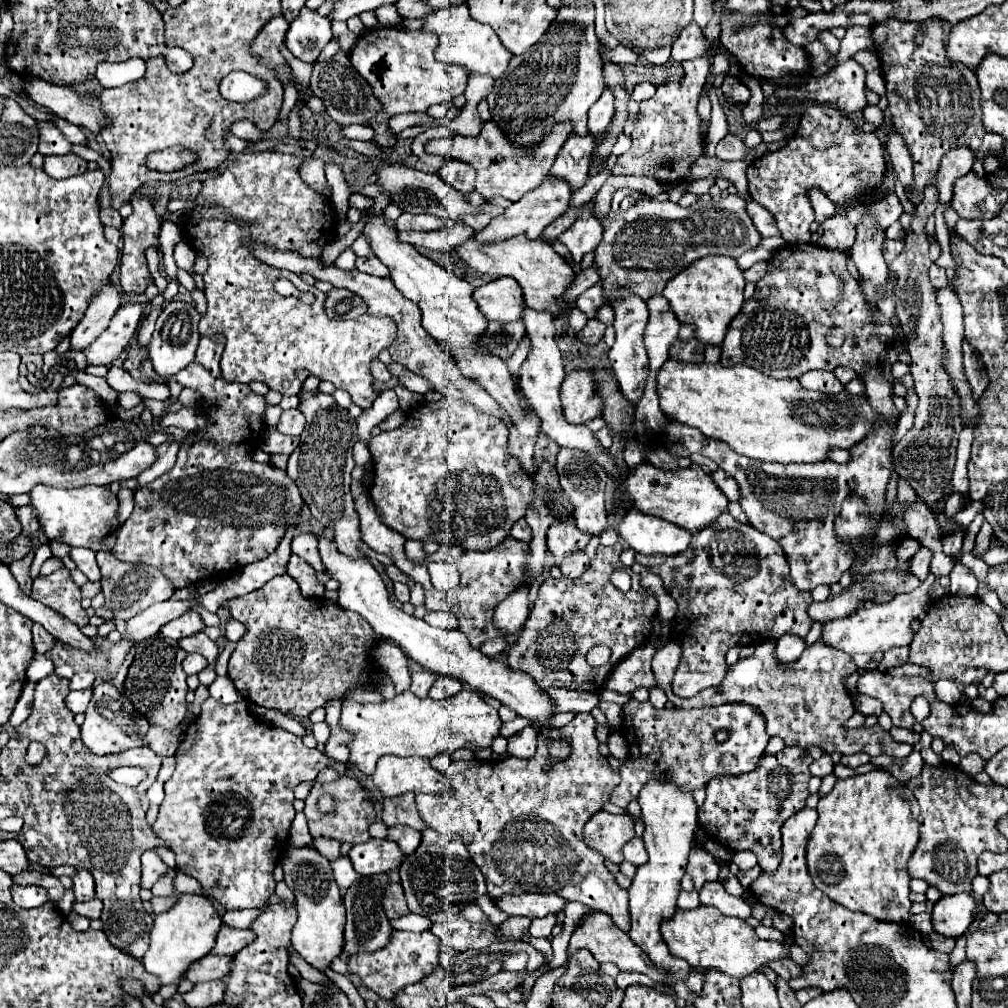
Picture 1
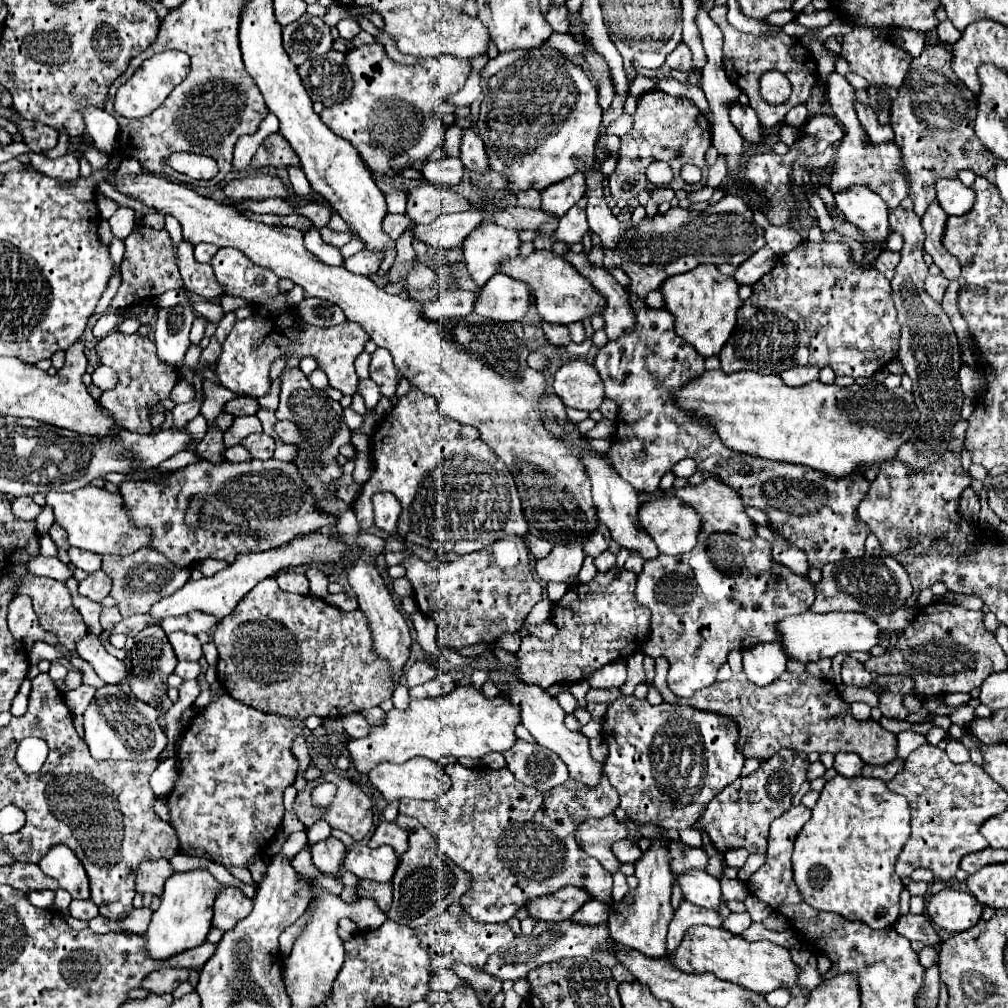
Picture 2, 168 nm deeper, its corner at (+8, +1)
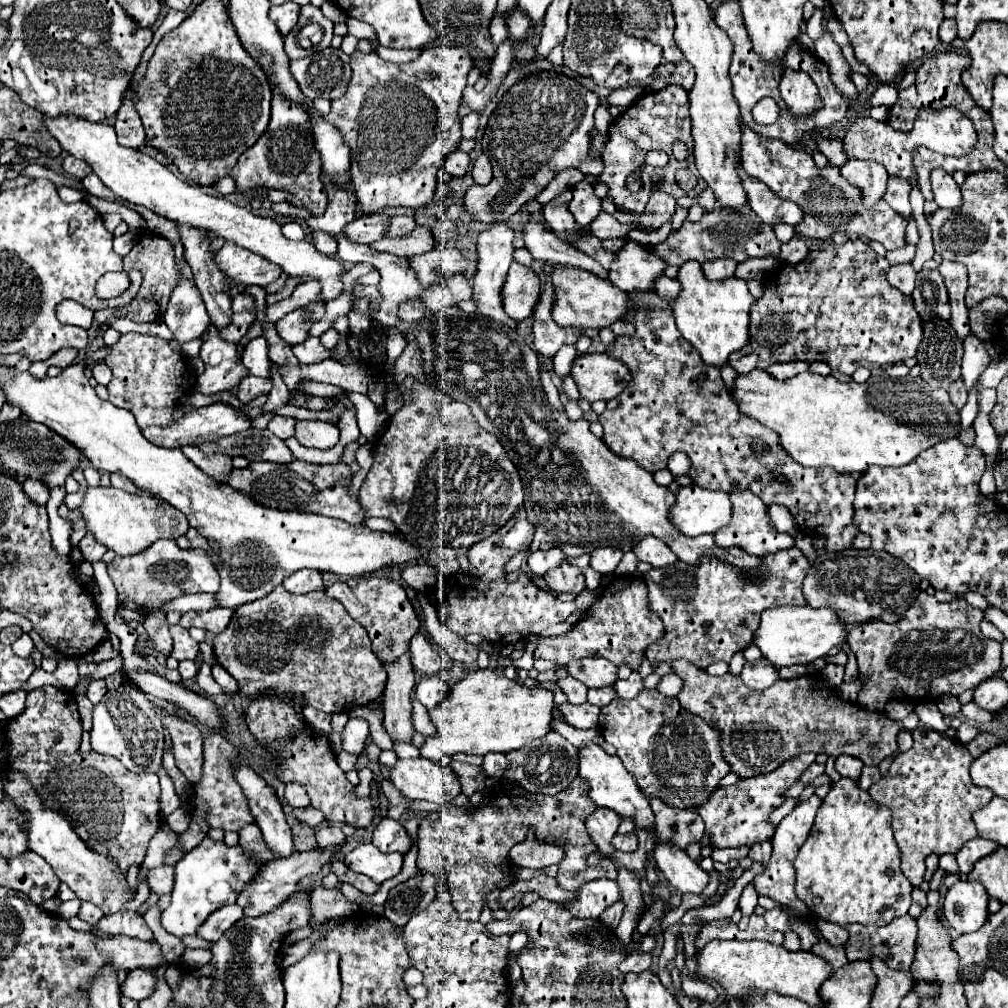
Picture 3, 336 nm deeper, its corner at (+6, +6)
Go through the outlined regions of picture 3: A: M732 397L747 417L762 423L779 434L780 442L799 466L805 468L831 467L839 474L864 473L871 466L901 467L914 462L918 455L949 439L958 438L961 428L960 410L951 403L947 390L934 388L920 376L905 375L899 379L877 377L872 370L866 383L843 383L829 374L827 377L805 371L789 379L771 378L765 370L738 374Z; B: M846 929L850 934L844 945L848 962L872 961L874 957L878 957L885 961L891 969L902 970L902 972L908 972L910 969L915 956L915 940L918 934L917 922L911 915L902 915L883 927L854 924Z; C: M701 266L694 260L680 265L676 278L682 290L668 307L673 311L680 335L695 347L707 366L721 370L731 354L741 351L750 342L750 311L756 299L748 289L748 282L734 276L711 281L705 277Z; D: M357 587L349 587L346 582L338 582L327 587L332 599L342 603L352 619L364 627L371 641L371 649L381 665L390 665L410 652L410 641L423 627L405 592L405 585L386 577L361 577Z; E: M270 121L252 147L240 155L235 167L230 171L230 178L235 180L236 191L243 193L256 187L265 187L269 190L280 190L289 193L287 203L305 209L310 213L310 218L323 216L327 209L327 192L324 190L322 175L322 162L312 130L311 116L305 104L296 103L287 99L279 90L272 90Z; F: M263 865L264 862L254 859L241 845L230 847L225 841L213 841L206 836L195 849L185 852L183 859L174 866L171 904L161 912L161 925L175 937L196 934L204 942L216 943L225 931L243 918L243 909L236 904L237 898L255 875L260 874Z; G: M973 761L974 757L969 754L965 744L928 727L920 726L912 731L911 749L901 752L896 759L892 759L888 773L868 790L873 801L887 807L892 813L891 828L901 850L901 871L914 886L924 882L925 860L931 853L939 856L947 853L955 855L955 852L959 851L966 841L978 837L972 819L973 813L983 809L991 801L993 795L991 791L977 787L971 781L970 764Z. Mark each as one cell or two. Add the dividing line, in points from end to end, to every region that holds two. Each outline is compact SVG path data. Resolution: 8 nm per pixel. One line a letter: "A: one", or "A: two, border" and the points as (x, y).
A: one
B: one
C: one
D: one
E: one
F: two, border (235, 904), (221, 906), (196, 930), (196, 933)
G: one

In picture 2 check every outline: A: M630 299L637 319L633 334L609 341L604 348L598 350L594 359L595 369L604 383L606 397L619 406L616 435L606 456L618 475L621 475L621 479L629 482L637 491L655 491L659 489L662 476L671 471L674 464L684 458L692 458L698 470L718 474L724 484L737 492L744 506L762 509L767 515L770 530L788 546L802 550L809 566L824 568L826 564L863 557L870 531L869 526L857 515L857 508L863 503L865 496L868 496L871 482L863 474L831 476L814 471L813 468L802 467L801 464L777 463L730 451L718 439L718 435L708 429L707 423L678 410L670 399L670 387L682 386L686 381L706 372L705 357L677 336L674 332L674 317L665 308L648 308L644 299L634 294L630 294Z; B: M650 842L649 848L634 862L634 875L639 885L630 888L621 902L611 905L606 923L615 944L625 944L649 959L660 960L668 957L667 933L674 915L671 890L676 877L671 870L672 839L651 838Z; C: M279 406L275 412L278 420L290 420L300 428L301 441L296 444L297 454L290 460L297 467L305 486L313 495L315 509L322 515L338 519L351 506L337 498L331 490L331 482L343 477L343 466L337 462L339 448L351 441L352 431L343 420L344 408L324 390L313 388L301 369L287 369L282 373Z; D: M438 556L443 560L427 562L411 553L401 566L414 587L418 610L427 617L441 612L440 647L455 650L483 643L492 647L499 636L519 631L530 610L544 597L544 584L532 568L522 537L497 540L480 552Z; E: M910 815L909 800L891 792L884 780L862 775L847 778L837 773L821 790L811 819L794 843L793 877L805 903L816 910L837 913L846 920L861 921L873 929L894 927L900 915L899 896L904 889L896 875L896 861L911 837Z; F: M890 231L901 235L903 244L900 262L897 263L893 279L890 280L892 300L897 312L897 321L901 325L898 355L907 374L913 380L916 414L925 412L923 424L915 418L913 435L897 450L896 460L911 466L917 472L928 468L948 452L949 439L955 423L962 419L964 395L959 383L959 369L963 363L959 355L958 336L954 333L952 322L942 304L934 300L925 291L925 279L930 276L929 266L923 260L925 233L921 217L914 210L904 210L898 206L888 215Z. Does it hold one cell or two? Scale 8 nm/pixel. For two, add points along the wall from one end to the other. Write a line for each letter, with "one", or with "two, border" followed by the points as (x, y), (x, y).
A: one
B: one
C: one
D: one
E: one
F: one

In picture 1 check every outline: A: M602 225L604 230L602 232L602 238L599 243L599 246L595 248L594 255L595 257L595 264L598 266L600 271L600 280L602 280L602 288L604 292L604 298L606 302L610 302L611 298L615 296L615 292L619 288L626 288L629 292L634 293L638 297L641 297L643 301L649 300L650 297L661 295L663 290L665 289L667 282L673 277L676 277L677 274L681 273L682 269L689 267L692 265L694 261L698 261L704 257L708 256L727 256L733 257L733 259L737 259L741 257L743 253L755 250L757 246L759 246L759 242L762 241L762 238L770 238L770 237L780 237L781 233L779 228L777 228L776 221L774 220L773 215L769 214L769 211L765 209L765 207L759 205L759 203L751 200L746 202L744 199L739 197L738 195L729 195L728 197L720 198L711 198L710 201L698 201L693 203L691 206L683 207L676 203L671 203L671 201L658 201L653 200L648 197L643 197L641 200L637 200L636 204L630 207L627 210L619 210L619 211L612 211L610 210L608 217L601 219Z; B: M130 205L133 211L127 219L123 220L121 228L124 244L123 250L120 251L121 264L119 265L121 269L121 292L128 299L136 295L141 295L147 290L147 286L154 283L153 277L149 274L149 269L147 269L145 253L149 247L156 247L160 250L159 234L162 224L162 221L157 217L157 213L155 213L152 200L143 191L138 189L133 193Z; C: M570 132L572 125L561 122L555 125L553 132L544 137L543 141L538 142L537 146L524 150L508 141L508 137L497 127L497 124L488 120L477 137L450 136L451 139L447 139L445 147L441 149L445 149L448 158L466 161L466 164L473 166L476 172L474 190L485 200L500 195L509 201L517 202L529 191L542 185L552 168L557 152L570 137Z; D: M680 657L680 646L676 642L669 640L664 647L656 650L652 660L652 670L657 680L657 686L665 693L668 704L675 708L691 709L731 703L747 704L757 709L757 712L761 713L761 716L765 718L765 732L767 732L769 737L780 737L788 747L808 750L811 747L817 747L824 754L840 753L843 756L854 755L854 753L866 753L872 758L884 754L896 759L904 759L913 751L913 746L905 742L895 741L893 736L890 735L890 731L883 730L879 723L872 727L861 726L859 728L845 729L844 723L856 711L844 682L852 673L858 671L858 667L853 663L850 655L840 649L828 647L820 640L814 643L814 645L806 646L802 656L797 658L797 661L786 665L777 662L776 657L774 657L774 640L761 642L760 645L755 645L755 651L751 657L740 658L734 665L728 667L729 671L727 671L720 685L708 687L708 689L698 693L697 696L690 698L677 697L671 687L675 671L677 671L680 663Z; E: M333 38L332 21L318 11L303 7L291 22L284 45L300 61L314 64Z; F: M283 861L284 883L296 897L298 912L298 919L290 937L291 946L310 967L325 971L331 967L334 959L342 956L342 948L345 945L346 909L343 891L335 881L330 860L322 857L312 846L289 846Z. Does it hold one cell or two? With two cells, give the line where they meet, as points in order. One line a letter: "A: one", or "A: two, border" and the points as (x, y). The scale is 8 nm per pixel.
A: two, border (747, 202), (745, 211), (761, 238)
B: one
C: one
D: one
E: one
F: one

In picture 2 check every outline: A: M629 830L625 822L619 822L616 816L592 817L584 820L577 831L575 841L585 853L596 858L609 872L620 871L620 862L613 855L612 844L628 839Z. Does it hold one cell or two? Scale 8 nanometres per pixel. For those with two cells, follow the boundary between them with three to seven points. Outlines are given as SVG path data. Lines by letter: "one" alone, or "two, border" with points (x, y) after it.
A: one

